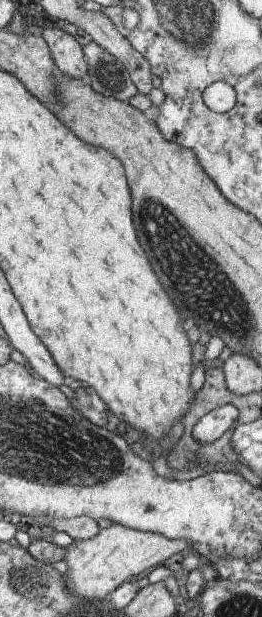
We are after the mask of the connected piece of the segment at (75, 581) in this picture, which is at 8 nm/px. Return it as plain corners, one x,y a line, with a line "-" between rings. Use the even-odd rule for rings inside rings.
113,524
99,530
93,538
74,540
65,550
67,573
64,574
67,591
89,601
101,601
113,594
122,583
139,577
149,569
161,566
163,561
173,557
175,553
188,554
191,543
185,539
171,540
163,535
149,531
131,529
121,524

